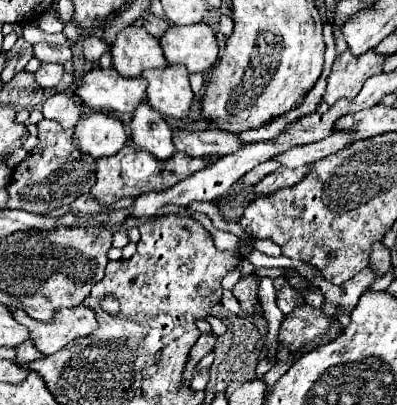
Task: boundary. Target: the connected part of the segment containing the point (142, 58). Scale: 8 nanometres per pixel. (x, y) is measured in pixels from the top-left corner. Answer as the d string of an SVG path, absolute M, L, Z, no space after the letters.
M130 26L116 36L110 54L114 60L114 68L124 78L142 76L142 72L146 70L168 66L160 42L144 28L136 26Z

